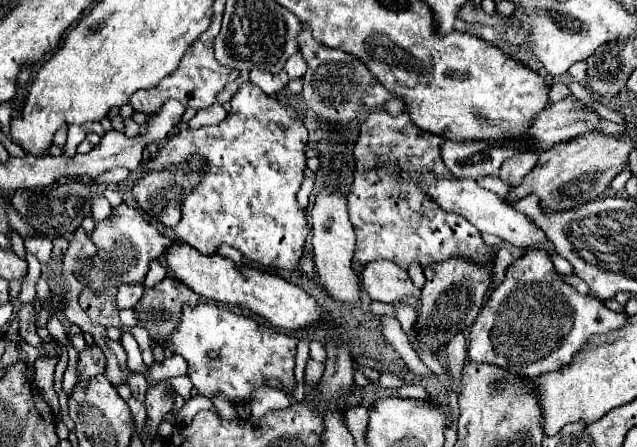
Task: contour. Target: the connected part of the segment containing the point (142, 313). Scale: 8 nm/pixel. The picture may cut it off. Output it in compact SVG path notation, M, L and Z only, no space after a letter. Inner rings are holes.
M167 276L165 280L161 280L157 286L153 288L145 288L141 300L137 302L137 306L133 308L137 314L137 320L143 328L147 328L149 338L153 342L153 358L155 362L163 362L165 360L165 342L169 340L169 334L173 332L173 326L177 326L177 322L181 322L181 310L185 306L197 306L201 300L201 296L193 290L189 290L185 284L177 282L177 278Z

